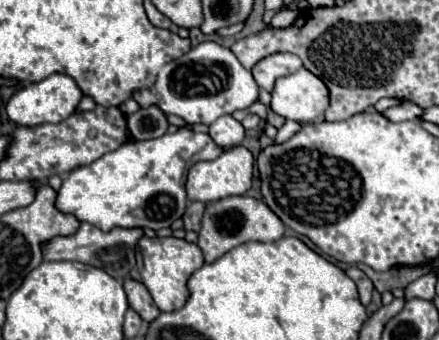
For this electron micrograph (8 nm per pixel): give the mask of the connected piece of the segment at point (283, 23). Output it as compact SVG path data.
M288 9L288 11L278 11L274 17L272 17L272 27L288 27L294 23L294 19L298 17L298 13L294 9Z

